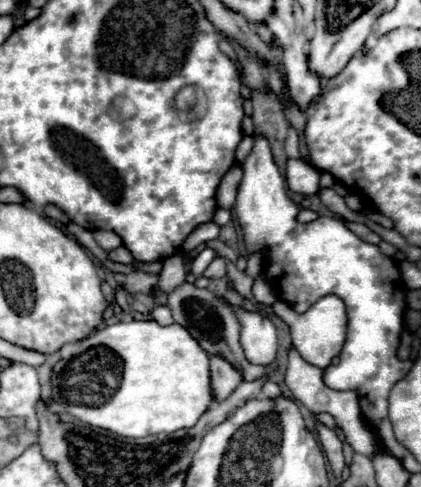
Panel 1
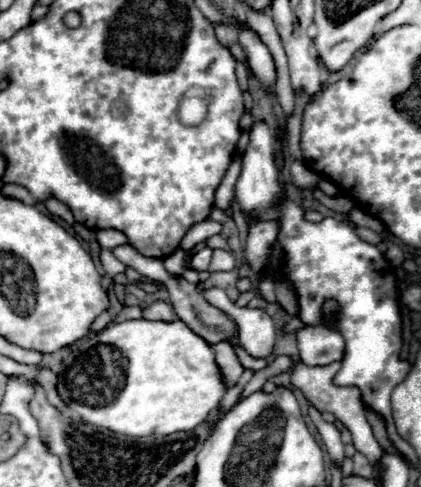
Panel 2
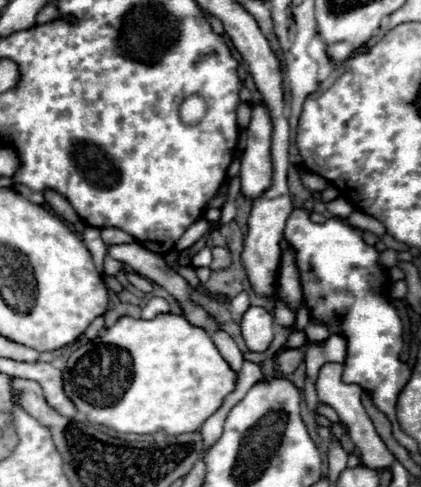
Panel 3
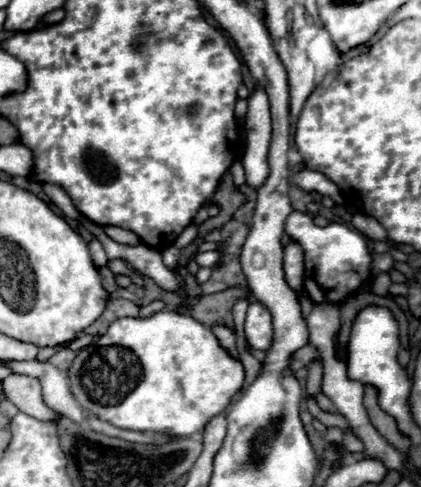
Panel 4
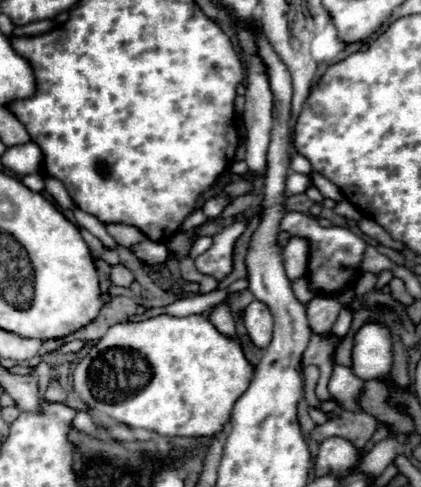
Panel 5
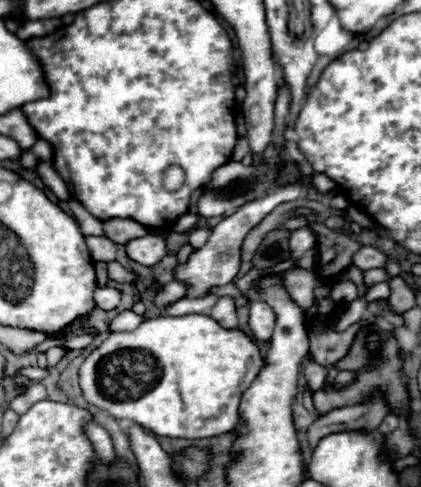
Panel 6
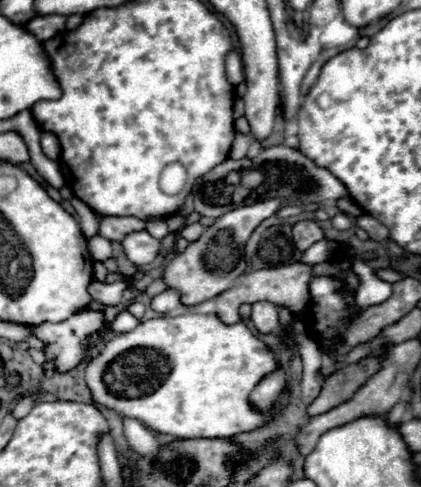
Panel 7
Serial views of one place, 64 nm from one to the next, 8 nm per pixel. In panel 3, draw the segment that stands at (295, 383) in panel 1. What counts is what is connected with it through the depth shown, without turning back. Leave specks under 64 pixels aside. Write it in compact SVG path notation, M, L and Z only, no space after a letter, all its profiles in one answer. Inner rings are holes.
M328 362L322 366L320 370L320 376L318 376L318 382L316 382L316 390L318 390L318 398L326 404L330 404L338 416L340 416L340 422L344 422L350 430L350 438L352 442L360 448L360 456L362 456L362 462L370 468L378 468L378 470L384 470L384 468L390 468L394 462L396 462L396 456L386 448L386 444L382 442L382 438L376 434L374 430L374 424L372 420L368 418L364 406L362 406L362 388L358 384L346 384L342 380L342 372L344 372L344 366L342 364L334 364L334 362Z

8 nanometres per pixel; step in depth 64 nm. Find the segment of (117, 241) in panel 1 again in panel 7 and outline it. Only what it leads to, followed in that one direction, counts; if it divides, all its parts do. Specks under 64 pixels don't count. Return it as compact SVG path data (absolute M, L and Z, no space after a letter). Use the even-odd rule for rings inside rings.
M106 216L100 222L98 234L108 240L122 240L126 234L144 230L144 220L134 218L134 216Z

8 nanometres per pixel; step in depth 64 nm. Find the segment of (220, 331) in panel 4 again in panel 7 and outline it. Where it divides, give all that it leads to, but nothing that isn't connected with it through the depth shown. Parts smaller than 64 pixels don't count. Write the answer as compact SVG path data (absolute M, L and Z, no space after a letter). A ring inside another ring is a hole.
M294 262L288 266L278 266L278 268L262 268L262 270L254 270L248 272L240 278L240 282L236 286L232 286L228 292L222 292L216 298L216 314L220 316L222 322L226 324L236 324L240 322L240 306L242 304L252 304L252 302L260 302L260 300L268 300L276 306L288 308L294 314L300 314L306 306L308 306L308 280L312 278L312 266L304 264L304 262Z

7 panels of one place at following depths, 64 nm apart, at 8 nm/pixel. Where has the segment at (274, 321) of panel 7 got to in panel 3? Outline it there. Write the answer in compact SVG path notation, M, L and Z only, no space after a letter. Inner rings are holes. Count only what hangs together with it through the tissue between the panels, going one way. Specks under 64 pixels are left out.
M250 306L242 320L242 336L250 352L266 352L274 338L272 314L262 306Z

